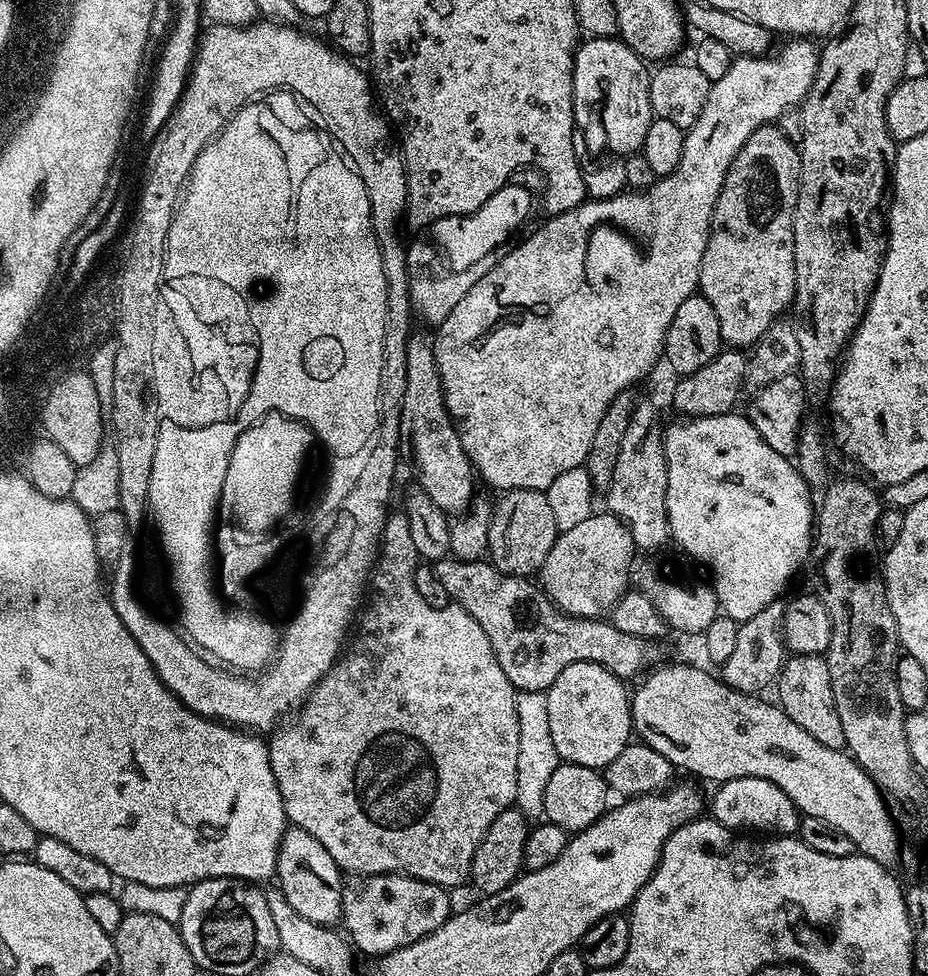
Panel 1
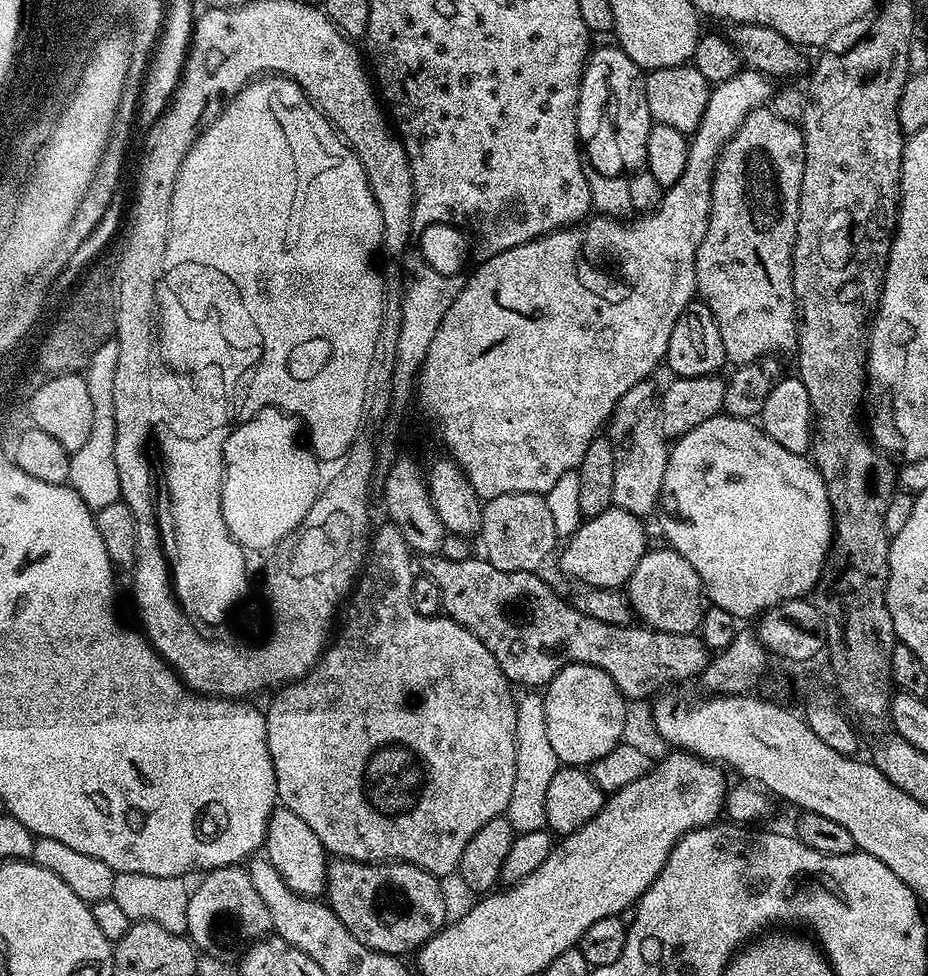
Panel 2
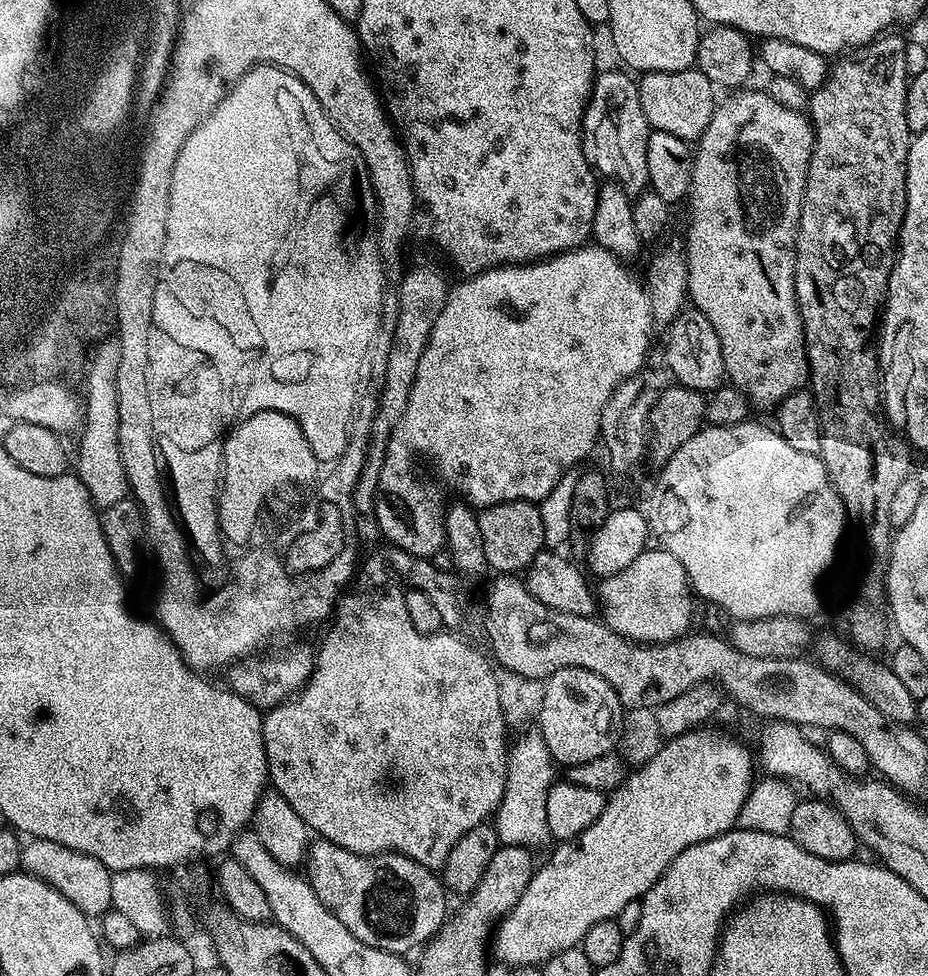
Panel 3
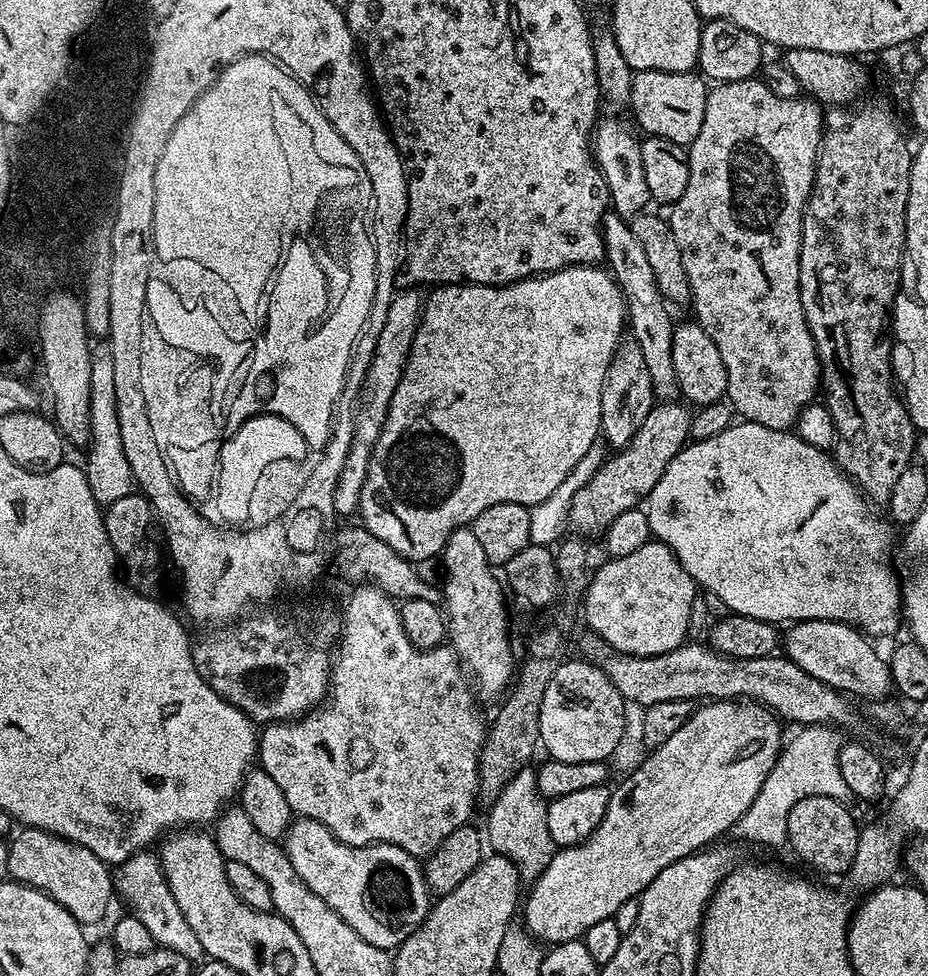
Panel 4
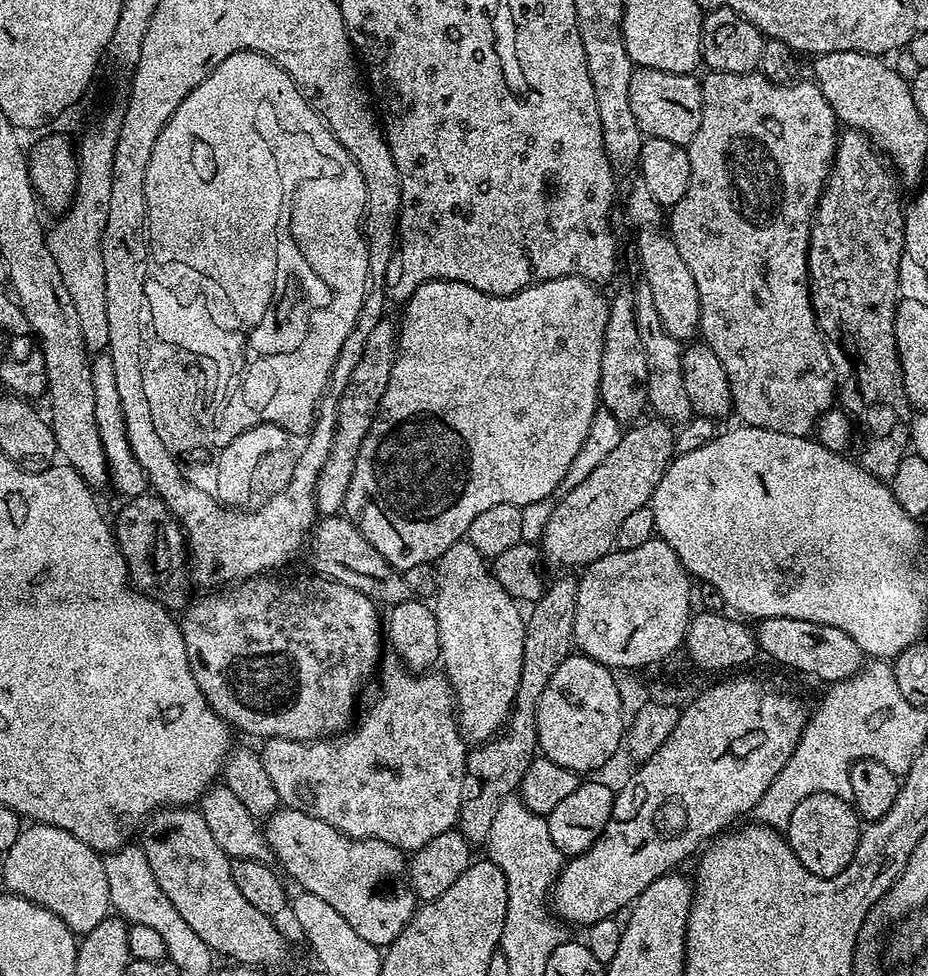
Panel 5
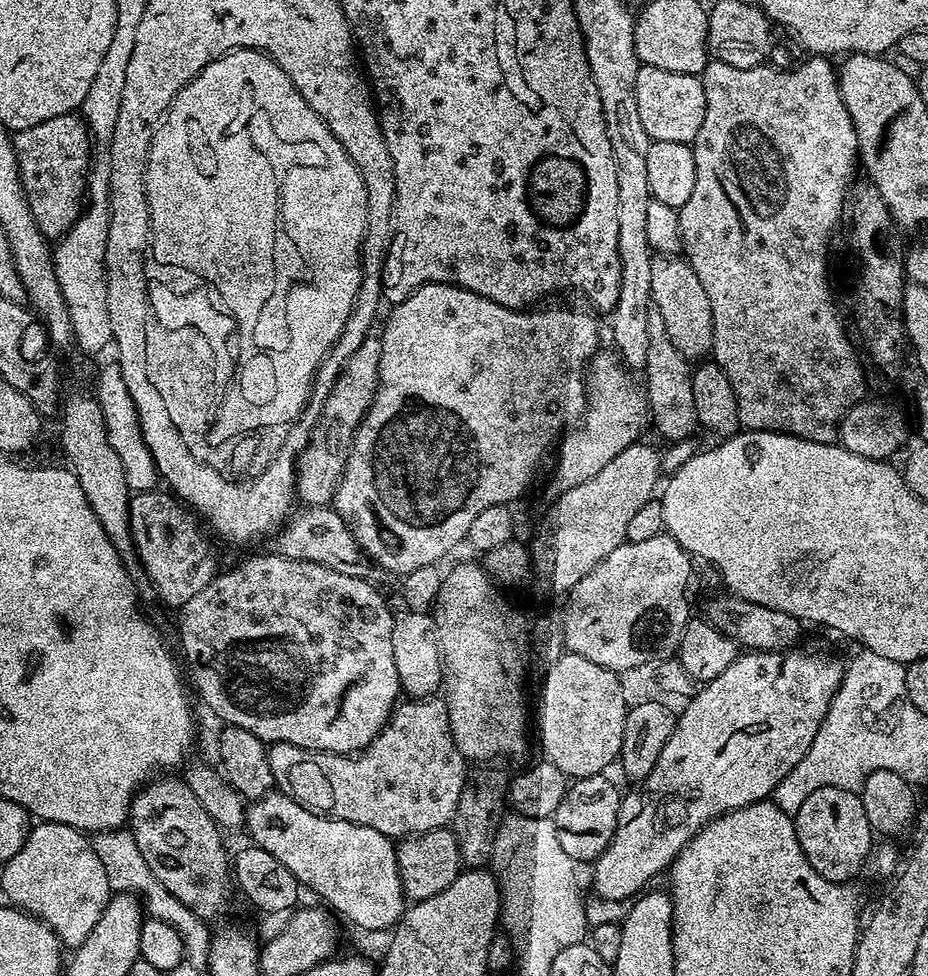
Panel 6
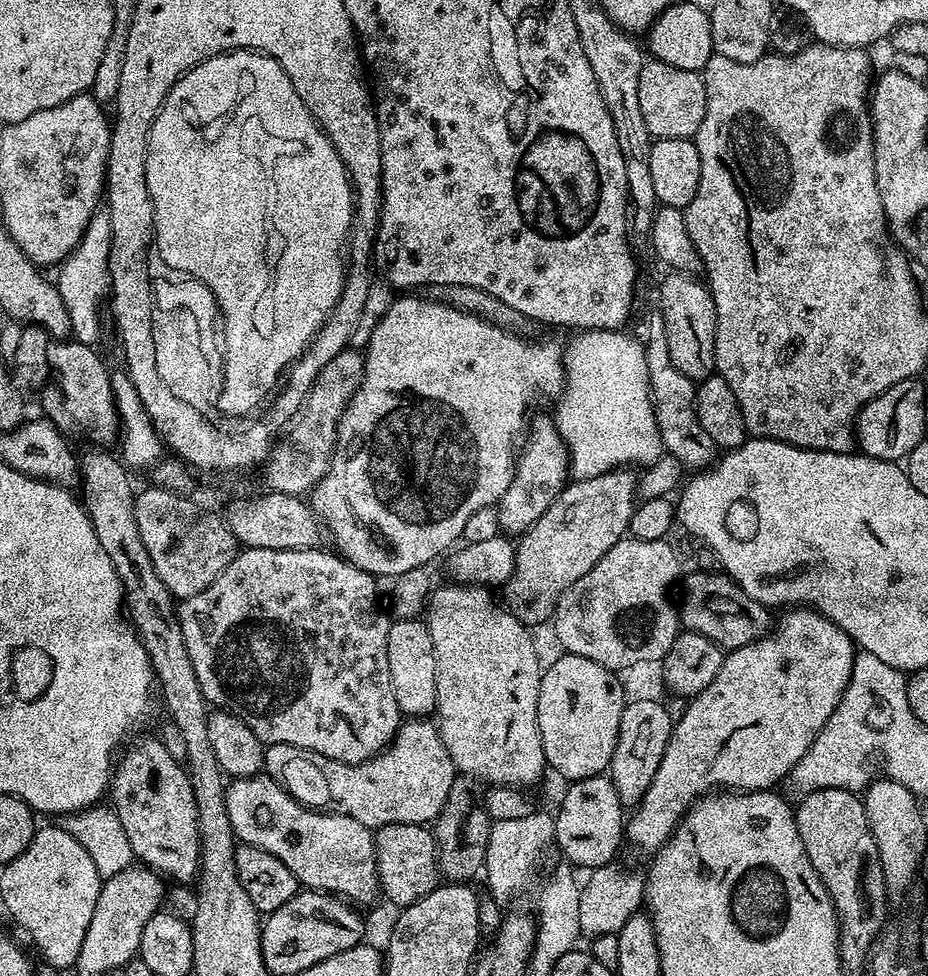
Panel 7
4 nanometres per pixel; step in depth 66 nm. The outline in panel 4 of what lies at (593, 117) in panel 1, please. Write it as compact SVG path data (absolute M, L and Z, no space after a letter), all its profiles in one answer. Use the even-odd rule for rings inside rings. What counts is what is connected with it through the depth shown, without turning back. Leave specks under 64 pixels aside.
M608 116L595 125L591 137L592 154L608 187L611 207L619 216L631 218L649 207L652 195L646 186L646 174L642 170L642 150L637 133L627 128L616 116Z

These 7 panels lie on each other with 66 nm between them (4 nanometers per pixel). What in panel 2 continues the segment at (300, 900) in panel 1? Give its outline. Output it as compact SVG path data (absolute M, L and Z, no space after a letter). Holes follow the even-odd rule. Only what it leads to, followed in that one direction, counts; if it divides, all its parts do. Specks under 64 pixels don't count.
M277 806L266 830L263 855L281 875L283 882L300 897L320 898L328 887L329 853L324 851L322 842L318 842L318 834L298 818L290 809Z

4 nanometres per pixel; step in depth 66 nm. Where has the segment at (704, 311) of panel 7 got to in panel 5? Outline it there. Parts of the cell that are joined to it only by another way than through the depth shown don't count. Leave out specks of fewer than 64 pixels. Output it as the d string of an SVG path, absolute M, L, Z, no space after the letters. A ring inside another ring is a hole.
M659 227L640 228L636 236L636 256L644 270L643 283L650 286L650 294L654 297L654 307L658 310L658 318L662 318L662 326L675 340L692 342L697 339L700 330L700 299L698 286L694 286L694 277L690 274L678 246L674 246L671 235L667 231L659 232Z

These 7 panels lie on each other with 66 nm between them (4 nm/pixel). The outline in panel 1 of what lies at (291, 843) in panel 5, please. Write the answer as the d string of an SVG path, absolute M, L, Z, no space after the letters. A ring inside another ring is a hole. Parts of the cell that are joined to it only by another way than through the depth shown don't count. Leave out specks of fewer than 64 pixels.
M387 872L365 876L355 882L357 884L348 882L344 886L342 924L348 927L347 935L357 953L365 952L373 958L384 956L438 930L450 915L449 893L425 880L403 876L401 872Z

